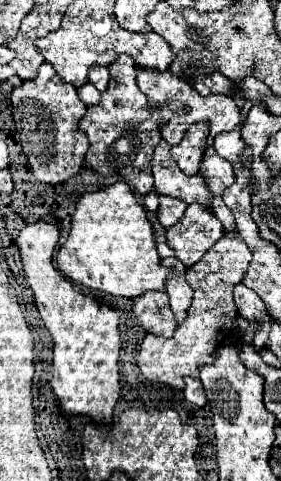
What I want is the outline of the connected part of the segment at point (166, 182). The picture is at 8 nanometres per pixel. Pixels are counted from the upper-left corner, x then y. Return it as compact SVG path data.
M160 140L160 144L154 150L154 188L158 194L182 198L188 204L190 202L204 202L206 208L210 208L210 190L206 188L202 174L186 176L174 162L170 154L170 144L166 140Z

